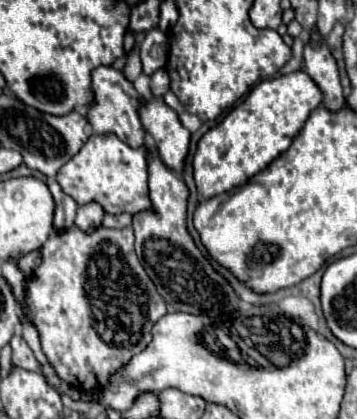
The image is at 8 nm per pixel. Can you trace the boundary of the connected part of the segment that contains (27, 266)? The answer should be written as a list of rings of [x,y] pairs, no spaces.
[[[30,251],[30,253],[26,253],[26,255],[18,261],[18,267],[20,267],[24,273],[31,275],[36,267],[38,267],[40,261],[42,261],[42,259],[40,259],[40,253],[38,253],[38,251]]]

